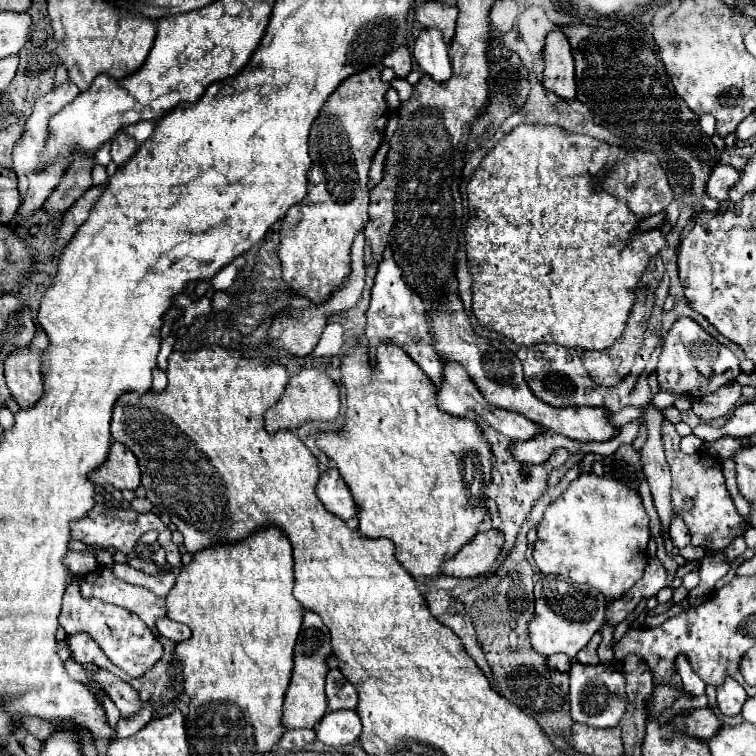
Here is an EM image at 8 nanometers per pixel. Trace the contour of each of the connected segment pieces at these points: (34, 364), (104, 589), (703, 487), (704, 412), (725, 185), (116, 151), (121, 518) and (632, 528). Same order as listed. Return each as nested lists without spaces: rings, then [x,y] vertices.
[[[36,332],[32,344],[24,350],[14,352],[4,362],[4,376],[12,394],[12,400],[22,408],[32,408],[44,390],[44,372],[42,372],[42,354],[46,352],[48,338],[44,332]]]
[[[98,566],[94,572],[76,580],[80,582],[80,594],[84,598],[100,598],[102,602],[124,606],[126,610],[138,614],[144,624],[156,634],[156,618],[166,614],[164,598],[142,586],[134,586],[114,578],[108,566]]]
[[[666,420],[662,424],[662,446],[672,472],[672,508],[686,522],[694,546],[722,550],[744,532],[744,518],[736,512],[732,498],[726,490],[722,466],[702,450],[694,454],[684,454],[680,450],[680,440],[682,438],[676,432],[676,424]]]
[[[730,382],[724,384],[722,388],[718,388],[716,392],[702,396],[700,400],[692,402],[692,412],[704,420],[712,420],[712,418],[720,418],[726,416],[734,404],[740,400],[740,384],[738,382]]]
[[[718,164],[714,170],[712,170],[712,176],[708,180],[708,196],[712,198],[718,198],[718,200],[728,200],[728,192],[734,184],[740,182],[740,172],[732,166],[726,166],[726,164]]]
[[[118,134],[112,140],[112,160],[122,166],[136,152],[136,142],[128,134]]]
[[[96,504],[96,508],[92,508],[92,512],[88,512],[84,518],[76,520],[70,524],[72,530],[72,538],[84,542],[84,544],[96,544],[102,548],[116,548],[124,554],[130,554],[136,546],[136,540],[148,532],[148,530],[156,530],[158,532],[158,542],[160,546],[166,550],[168,556],[168,564],[172,568],[180,566],[180,552],[178,546],[172,542],[172,532],[166,524],[162,524],[162,520],[158,518],[158,514],[148,512],[148,514],[138,514],[134,510],[124,510],[124,508],[106,508],[104,504]]]
[[[582,474],[546,508],[538,524],[534,560],[544,574],[568,576],[616,600],[644,574],[648,540],[648,514],[644,512],[638,492],[610,476]]]

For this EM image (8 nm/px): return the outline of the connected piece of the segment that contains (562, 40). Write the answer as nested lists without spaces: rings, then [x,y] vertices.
[[[554,28],[546,36],[544,46],[544,88],[556,92],[560,98],[572,100],[576,94],[574,82],[574,58],[570,44],[560,28]]]

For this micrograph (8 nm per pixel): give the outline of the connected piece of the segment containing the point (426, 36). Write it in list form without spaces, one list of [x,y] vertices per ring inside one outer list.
[[[424,28],[414,42],[414,58],[420,70],[432,76],[436,82],[444,82],[452,74],[452,64],[448,56],[448,46],[436,28]]]

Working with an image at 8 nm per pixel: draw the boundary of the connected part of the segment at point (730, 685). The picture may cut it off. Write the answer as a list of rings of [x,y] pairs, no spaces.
[[[724,676],[724,682],[716,686],[716,692],[718,692],[718,708],[724,716],[736,716],[748,698],[744,688],[732,676]]]

